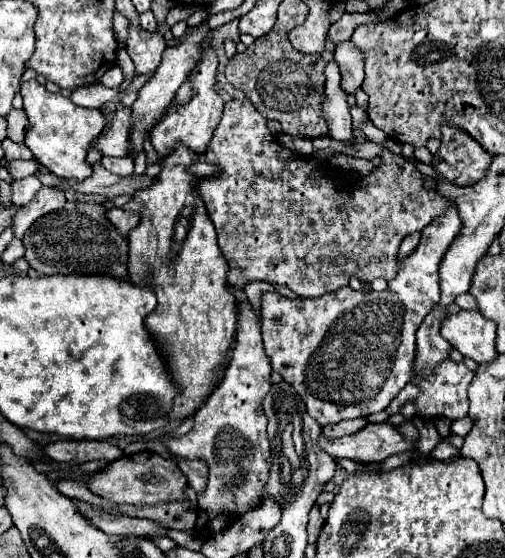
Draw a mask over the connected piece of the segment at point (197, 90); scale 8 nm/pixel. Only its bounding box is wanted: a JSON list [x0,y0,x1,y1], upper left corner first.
[150,47,224,157]

